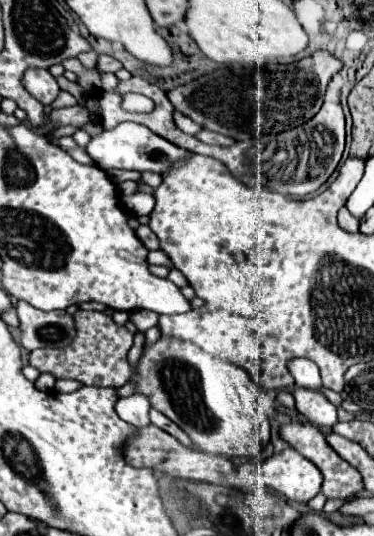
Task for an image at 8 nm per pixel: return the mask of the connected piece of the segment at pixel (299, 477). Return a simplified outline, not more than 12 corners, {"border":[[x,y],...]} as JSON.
{"border":[[292,447],[260,465],[262,483],[290,501],[320,493],[320,469]]}

